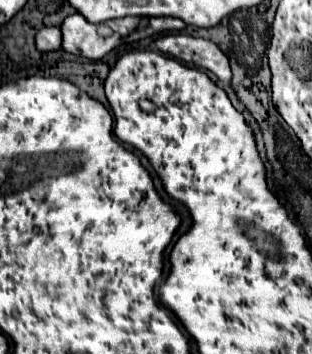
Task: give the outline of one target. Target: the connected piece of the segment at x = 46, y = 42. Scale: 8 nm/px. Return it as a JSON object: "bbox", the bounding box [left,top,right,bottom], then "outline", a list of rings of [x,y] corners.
{"bbox":[35,28,61,52],"outline":[[[43,28],[35,34],[35,46],[41,52],[51,52],[61,48],[61,30],[59,28]]]}

